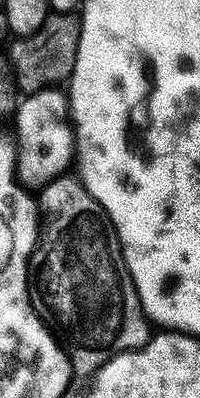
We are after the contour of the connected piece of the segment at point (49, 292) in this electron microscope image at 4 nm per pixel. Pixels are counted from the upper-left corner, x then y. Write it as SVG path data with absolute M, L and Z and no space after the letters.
M57 175L43 185L37 194L40 228L38 241L30 256L26 282L32 307L39 319L58 338L58 344L66 350L73 376L93 378L105 361L111 361L117 353L126 353L146 344L152 336L152 325L141 305L132 275L122 254L111 218L92 199L89 188L77 176Z

